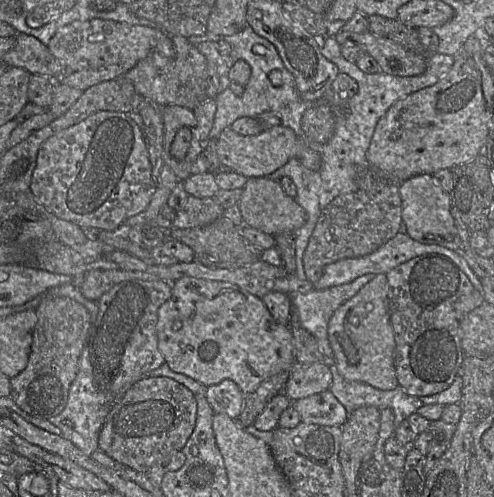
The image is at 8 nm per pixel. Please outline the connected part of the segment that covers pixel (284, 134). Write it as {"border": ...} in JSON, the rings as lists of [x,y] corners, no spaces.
{"border":[[[283,125],[274,126],[252,136],[243,136],[230,127],[225,128],[216,138],[216,152],[221,163],[231,172],[247,178],[266,177],[284,166],[291,158],[298,159],[303,166],[312,171],[317,171],[322,161],[318,152],[306,146],[291,128]]]}

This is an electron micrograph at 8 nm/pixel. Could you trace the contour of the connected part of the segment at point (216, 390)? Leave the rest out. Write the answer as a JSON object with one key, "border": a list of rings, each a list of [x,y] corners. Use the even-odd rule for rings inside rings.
{"border":[[[230,379],[209,386],[205,394],[215,413],[225,413],[234,420],[241,414],[245,396],[240,387]]]}

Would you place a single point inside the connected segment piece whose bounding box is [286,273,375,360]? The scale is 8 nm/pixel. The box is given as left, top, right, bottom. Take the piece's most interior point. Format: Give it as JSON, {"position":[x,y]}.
{"position":[315,308]}

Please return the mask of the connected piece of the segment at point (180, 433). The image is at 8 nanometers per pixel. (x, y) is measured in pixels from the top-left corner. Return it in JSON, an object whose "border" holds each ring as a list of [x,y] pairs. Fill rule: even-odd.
{"border":[[[147,377],[112,404],[98,446],[117,463],[146,473],[156,461],[183,449],[194,431],[196,418],[197,402],[191,390],[168,377]]]}

